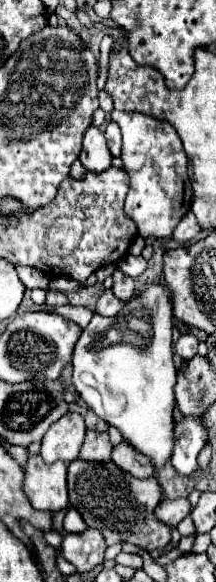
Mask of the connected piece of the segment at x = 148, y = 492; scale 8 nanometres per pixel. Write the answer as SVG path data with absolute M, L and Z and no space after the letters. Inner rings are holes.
M75 459L69 463L69 503L75 507L89 527L103 533L107 545L133 543L155 551L171 541L171 529L153 517L155 505L161 501L161 487L155 477L135 479L129 473L117 469L113 461L89 463Z

